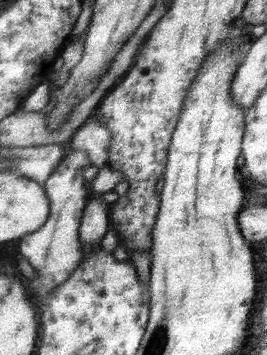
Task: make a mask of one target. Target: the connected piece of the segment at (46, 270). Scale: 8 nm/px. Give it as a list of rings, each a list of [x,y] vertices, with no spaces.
[[[82,149],[69,150],[64,157],[62,164],[58,165],[54,170],[54,175],[45,183],[46,189],[49,192],[50,199],[53,204],[53,214],[49,217],[44,227],[35,231],[33,234],[25,235],[22,239],[21,247],[23,255],[29,259],[31,265],[36,269],[38,281],[33,281],[31,287],[34,287],[32,294],[38,297],[40,301],[42,298],[38,296],[35,291],[39,290],[40,285],[44,289],[48,288],[49,293],[54,291],[61,283],[68,281],[73,275],[73,271],[80,266],[82,259],[82,249],[80,247],[80,229],[82,213],[85,213],[86,197],[88,197],[88,189],[86,189],[86,182],[82,177],[82,169],[86,165],[90,165],[88,155]]]

